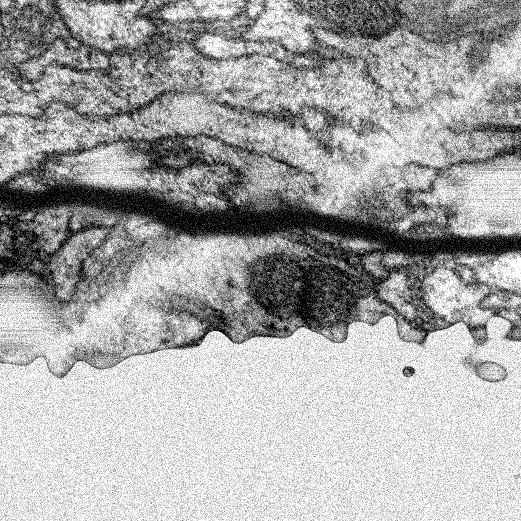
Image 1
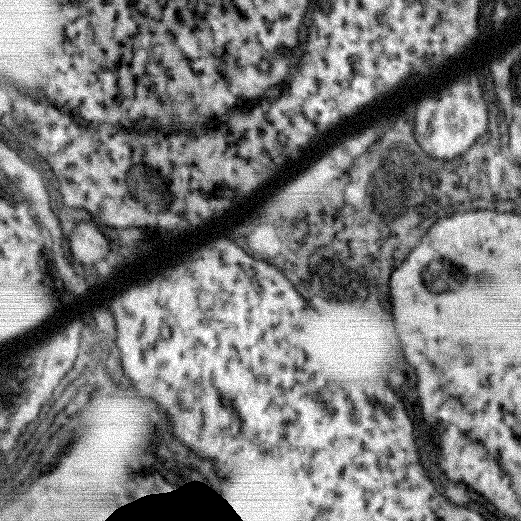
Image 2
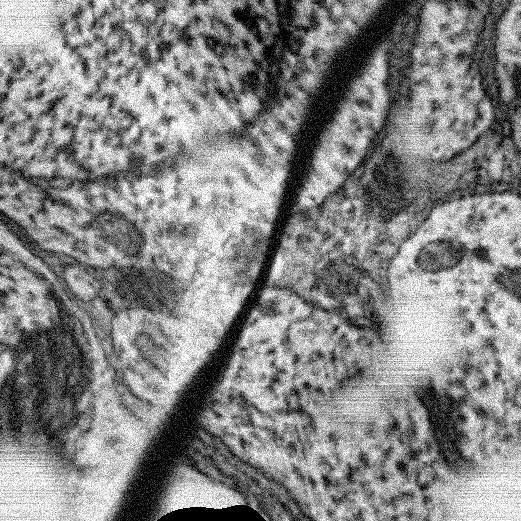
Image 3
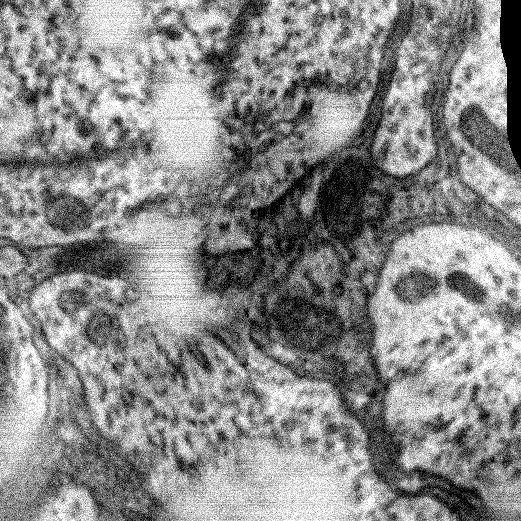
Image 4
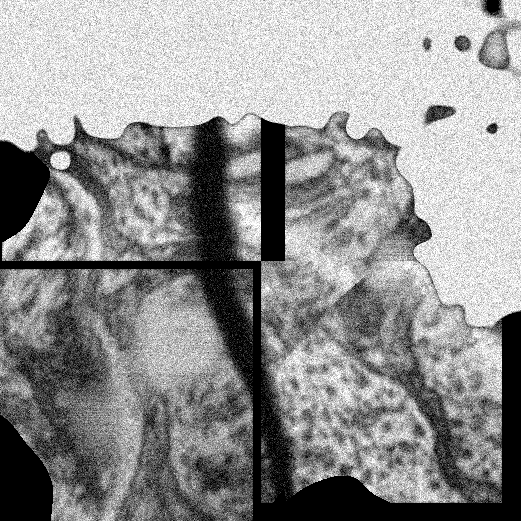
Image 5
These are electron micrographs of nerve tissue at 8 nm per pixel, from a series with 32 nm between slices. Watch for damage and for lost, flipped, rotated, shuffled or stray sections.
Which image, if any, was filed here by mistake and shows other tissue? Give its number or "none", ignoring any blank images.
1

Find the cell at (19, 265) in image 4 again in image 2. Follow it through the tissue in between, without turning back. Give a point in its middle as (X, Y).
(89, 244)

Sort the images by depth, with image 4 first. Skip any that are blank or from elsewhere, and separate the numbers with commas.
4, 2, 3, 5

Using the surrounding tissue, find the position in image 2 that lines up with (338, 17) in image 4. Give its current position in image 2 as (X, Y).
(404, 55)

